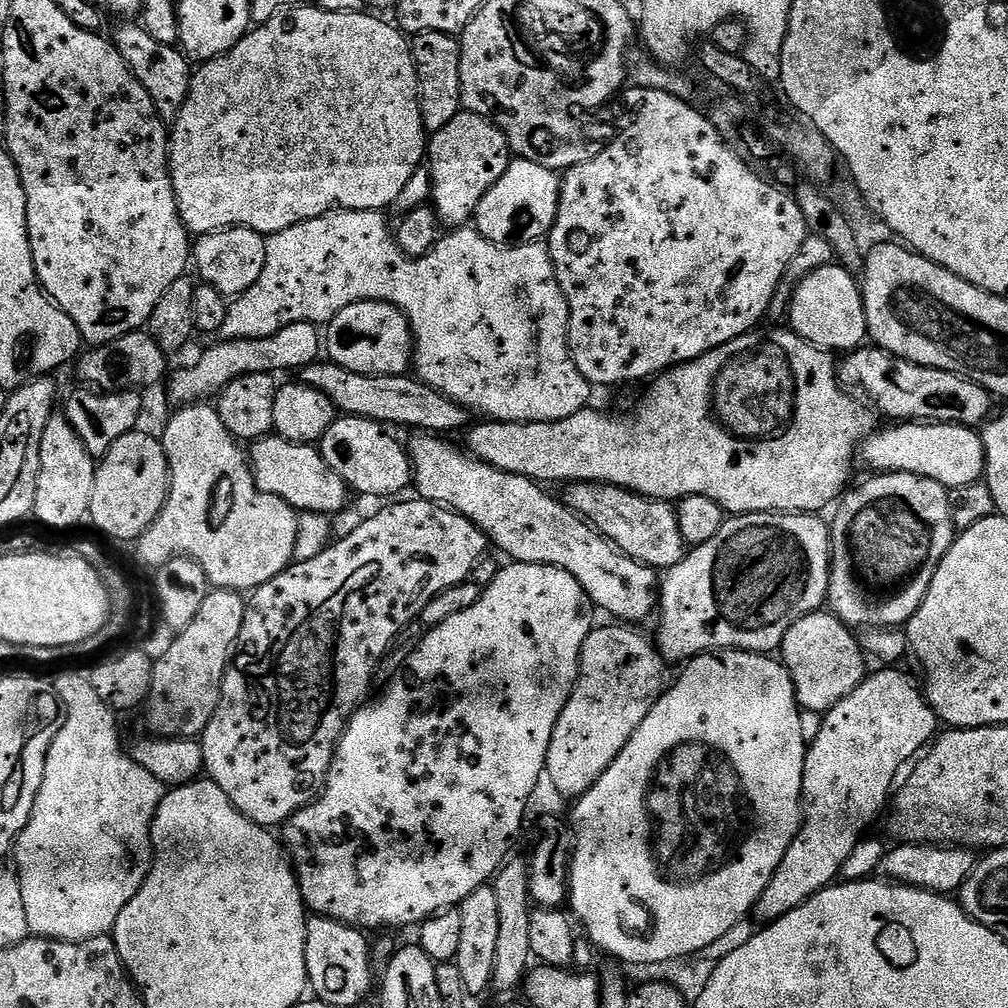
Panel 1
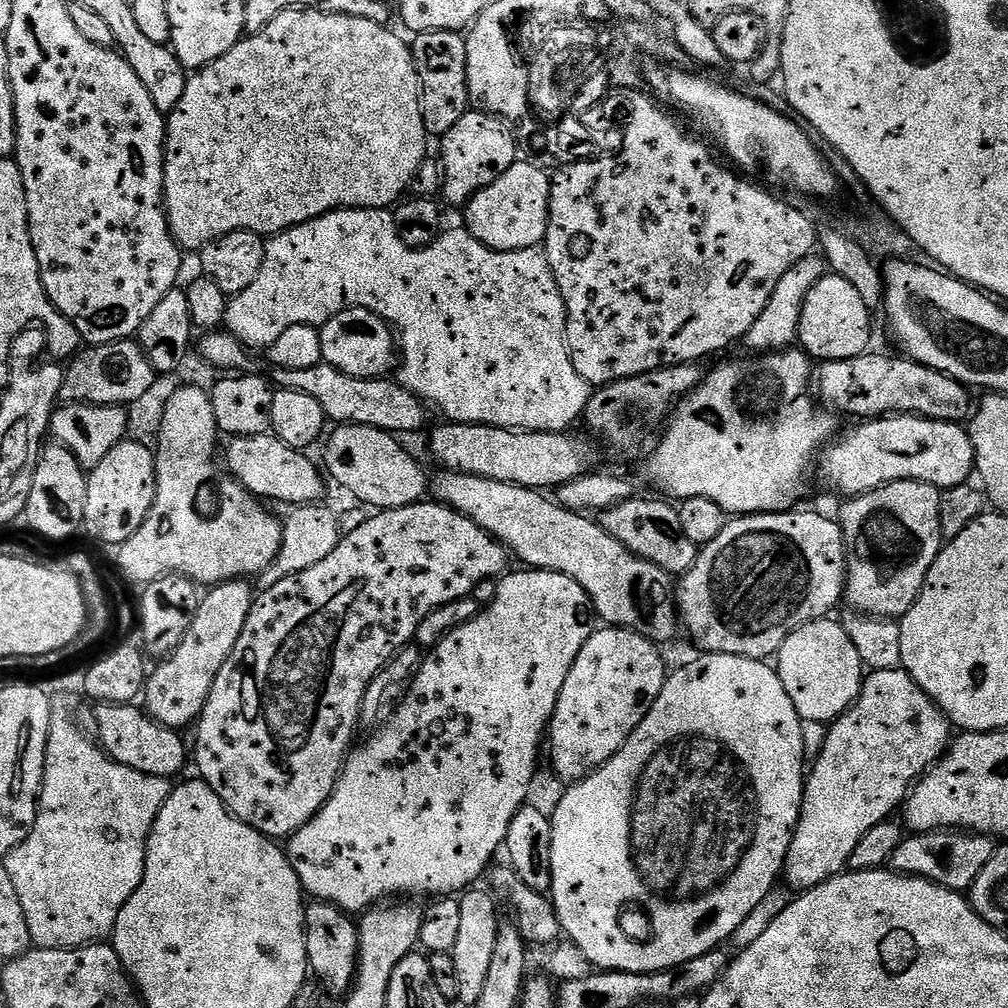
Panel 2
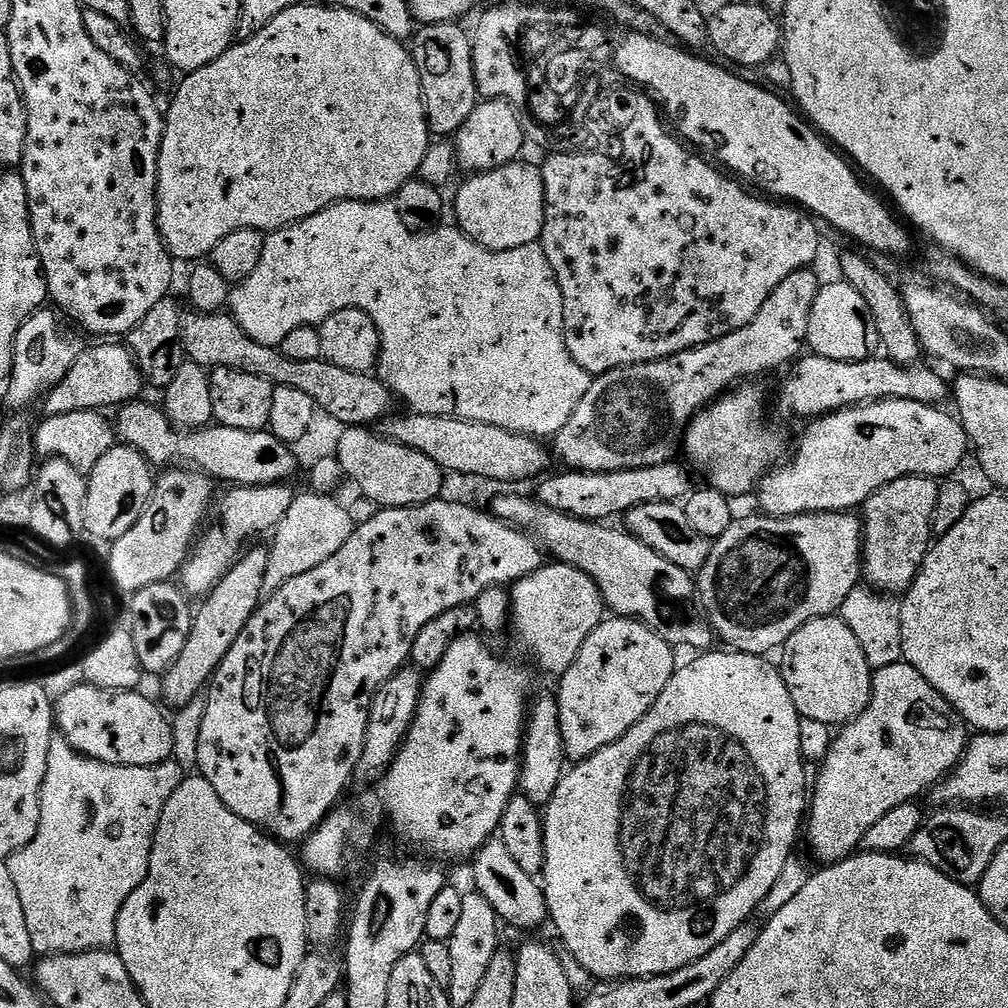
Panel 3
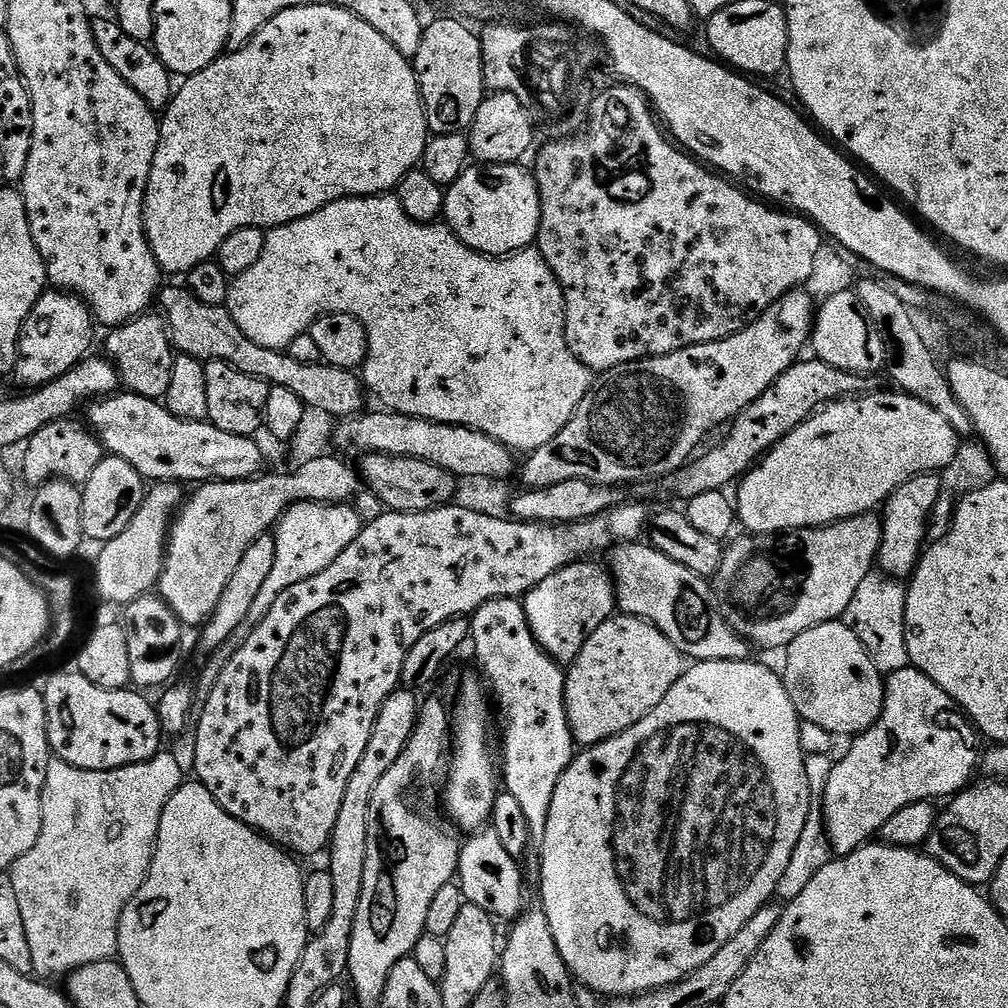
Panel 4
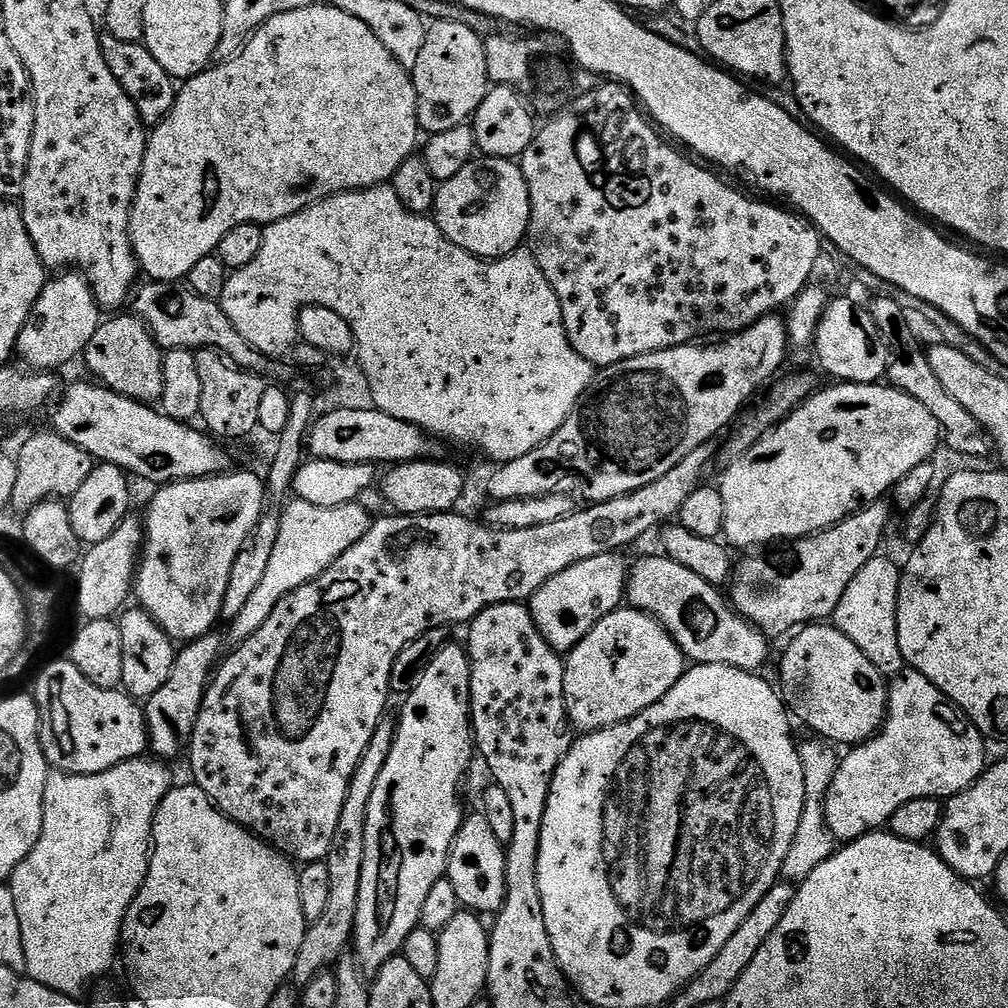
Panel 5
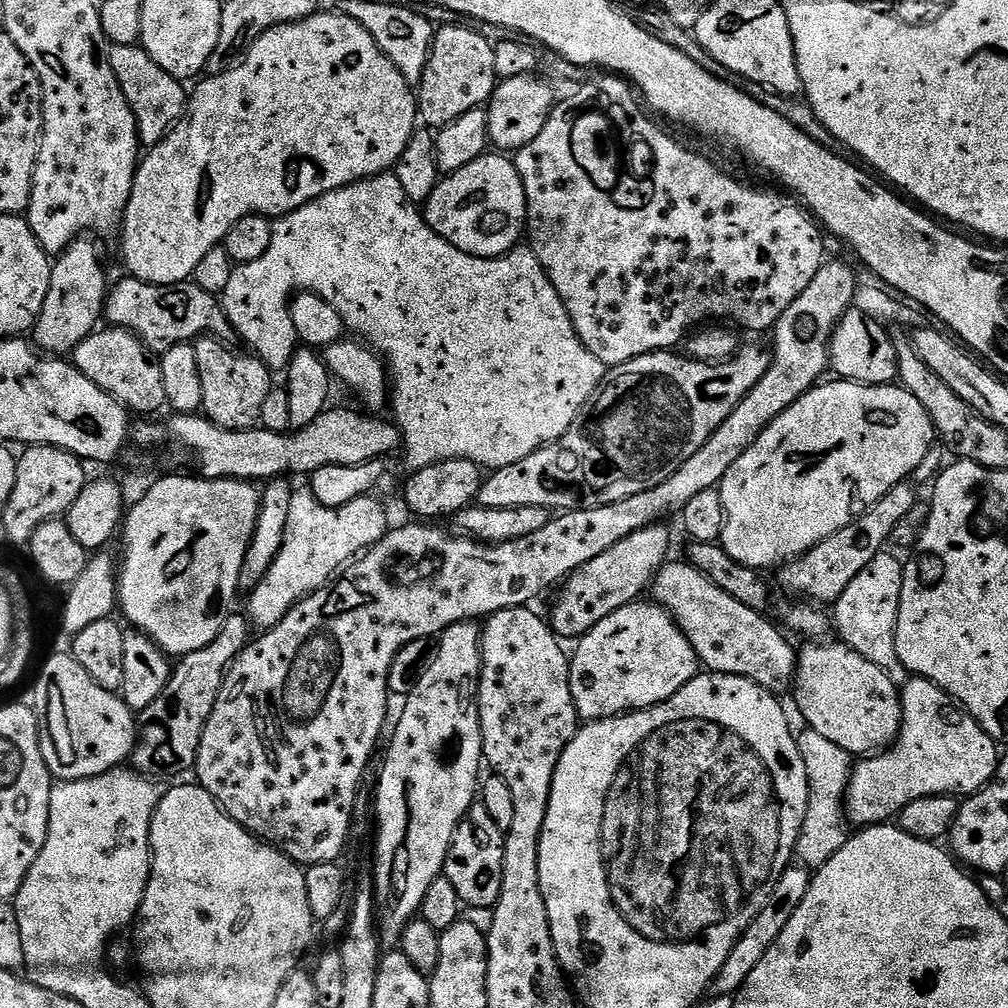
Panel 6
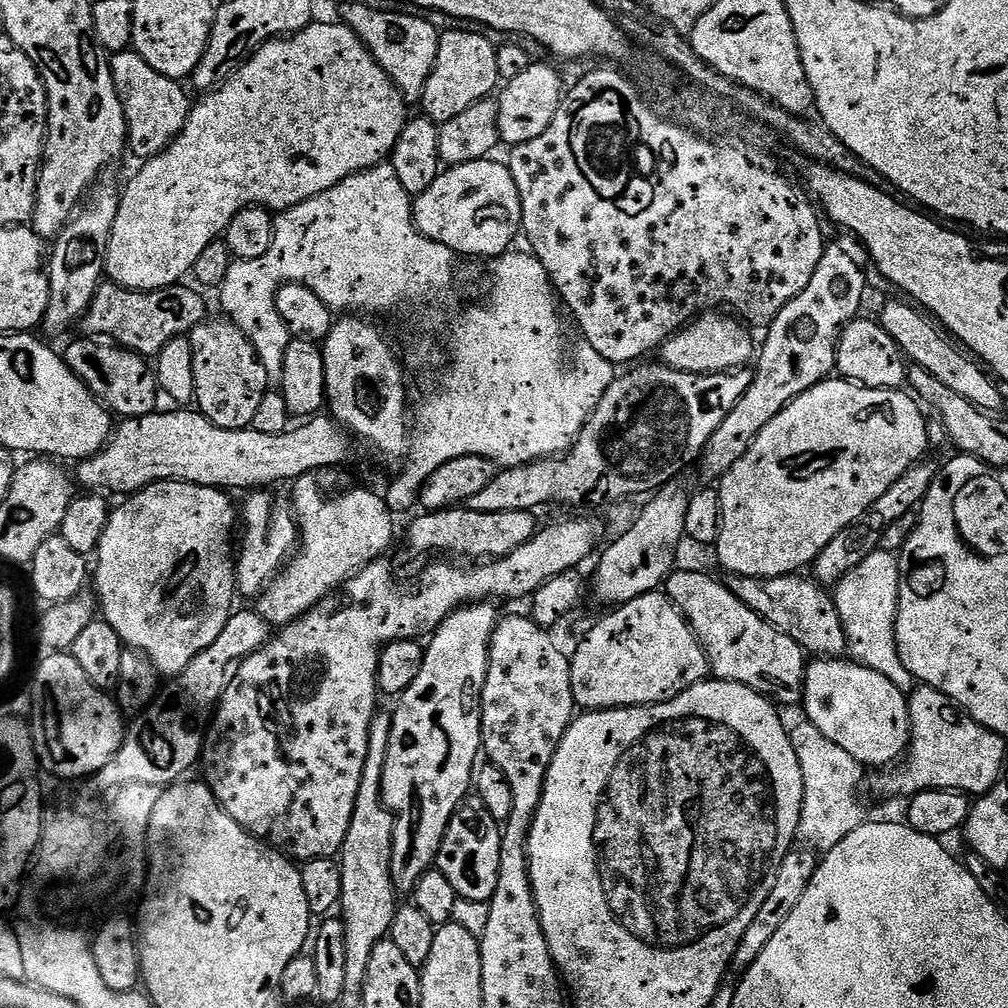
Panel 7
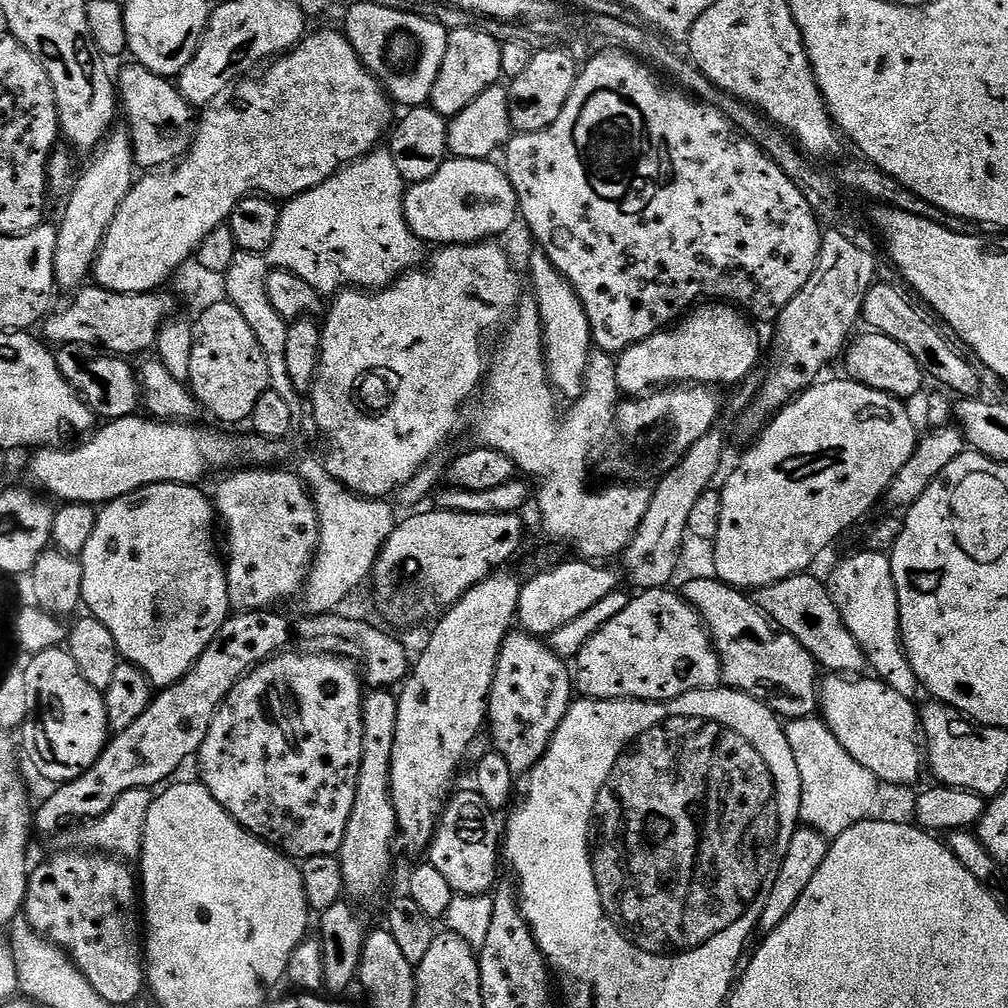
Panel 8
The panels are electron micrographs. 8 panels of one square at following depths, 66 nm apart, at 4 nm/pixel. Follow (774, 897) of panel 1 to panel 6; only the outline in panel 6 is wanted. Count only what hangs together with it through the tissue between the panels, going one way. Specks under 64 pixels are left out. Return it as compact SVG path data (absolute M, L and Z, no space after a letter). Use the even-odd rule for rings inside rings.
M919 678L905 679L900 693L900 708L904 712L900 733L891 748L861 759L852 769L852 777L848 779L848 788L844 791L844 815L849 825L875 826L891 821L918 798L956 793L967 798L979 788L985 788L996 775L997 741L988 736L976 719L957 706L952 697L934 682Z

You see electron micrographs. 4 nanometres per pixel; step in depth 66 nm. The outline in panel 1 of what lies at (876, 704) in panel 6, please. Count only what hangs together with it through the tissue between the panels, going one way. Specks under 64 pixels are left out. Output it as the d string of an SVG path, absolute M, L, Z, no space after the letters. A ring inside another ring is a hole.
M828 610L811 612L790 626L778 652L784 667L788 669L801 709L808 711L809 708L812 712L823 714L842 702L842 698L846 698L864 681L866 656L861 641L852 636L855 636L853 629Z

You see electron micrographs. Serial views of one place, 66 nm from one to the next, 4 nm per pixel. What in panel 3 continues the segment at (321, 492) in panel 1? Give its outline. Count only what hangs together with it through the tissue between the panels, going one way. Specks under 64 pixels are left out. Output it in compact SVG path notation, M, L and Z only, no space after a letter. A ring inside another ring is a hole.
M145 402L123 405L114 416L114 432L121 445L133 448L149 464L160 470L187 470L201 472L213 481L225 480L225 485L237 488L258 488L271 484L284 484L296 472L296 460L291 456L289 445L272 435L271 431L247 432L230 426L205 426L195 430L177 430L176 426L159 407Z

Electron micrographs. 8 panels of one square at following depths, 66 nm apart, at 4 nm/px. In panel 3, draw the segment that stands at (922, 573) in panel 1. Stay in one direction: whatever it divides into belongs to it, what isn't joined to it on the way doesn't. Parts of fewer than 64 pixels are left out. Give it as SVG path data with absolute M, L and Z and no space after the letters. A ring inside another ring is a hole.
M903 476L898 478L891 484L882 486L875 492L875 494L866 501L862 506L862 576L866 581L867 587L881 593L881 594L903 594L907 592L908 587L914 582L914 578L918 574L918 570L922 566L922 562L926 558L928 549L933 543L934 537L932 535L932 519L934 518L934 502L938 502L938 490L940 489L940 484L937 483L935 479L929 478L927 476Z

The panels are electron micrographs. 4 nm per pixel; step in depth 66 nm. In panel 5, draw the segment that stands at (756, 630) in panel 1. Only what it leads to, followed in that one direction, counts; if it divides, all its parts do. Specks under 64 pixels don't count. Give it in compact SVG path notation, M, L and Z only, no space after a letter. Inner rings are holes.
M884 502L867 504L856 515L848 516L832 528L825 528L824 531L816 532L812 536L801 536L795 541L796 557L793 560L784 556L777 564L771 564L766 557L756 556L760 554L745 555L748 557L741 564L739 561L734 568L735 575L744 576L744 580L733 579L730 584L730 589L732 588L730 603L736 609L736 613L756 625L769 638L835 617L838 602L842 602L842 594L846 594L846 586L854 582L854 574L858 574L858 570L862 570L862 566L866 566L866 562L873 560L881 551L880 543L884 540L888 519L892 516L891 510L886 505L887 503Z

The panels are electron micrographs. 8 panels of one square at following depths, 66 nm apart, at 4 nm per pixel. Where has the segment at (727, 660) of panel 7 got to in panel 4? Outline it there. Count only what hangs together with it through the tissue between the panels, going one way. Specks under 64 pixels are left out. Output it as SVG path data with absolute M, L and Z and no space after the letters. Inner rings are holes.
M648 542L618 544L611 549L607 567L610 569L612 586L616 591L616 607L625 616L650 622L680 651L680 655L692 662L701 660L746 660L750 656L750 645L728 624L716 609L716 598L712 594L712 585L707 579L694 570L686 570L682 562L674 562L666 554L653 548Z

